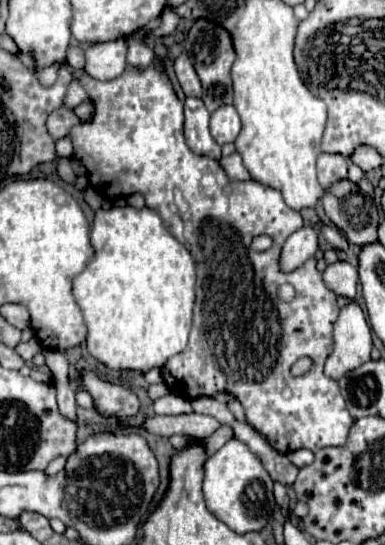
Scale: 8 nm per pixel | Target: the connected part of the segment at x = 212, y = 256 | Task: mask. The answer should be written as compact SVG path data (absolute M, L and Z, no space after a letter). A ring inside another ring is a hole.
M151 62L145 70L137 70L127 66L125 72L109 82L93 80L89 74L79 78L87 96L91 98L95 110L89 122L75 124L69 132L73 140L73 154L87 168L87 178L91 186L107 200L127 198L135 192L143 194L145 204L155 212L161 212L165 226L173 232L179 228L179 214L175 214L173 194L175 188L183 192L183 198L189 204L189 212L185 220L193 224L193 242L187 242L187 248L197 264L197 302L193 310L193 328L189 334L189 344L183 352L171 356L163 366L165 384L173 394L183 398L199 398L199 396L215 396L217 392L227 392L243 404L247 424L255 428L271 448L281 454L289 454L299 448L307 448L317 452L327 446L343 446L347 440L347 432L353 424L345 408L345 400L339 392L339 384L323 374L323 364L333 350L333 324L339 316L337 296L325 286L321 272L315 268L315 258L307 260L301 268L283 274L279 270L279 252L283 242L303 226L303 218L283 200L281 192L265 186L255 180L247 182L231 182L217 160L209 156L199 156L189 150L183 138L184 105L167 76L165 70L159 70L155 62ZM205 176L213 176L215 184L213 192L209 192L203 184ZM267 234L273 238L273 246L267 252L253 252L251 240L255 236ZM279 284L293 284L295 298L291 302L283 302L277 296ZM309 356L315 366L311 372L303 376L293 376L291 366L297 358Z

